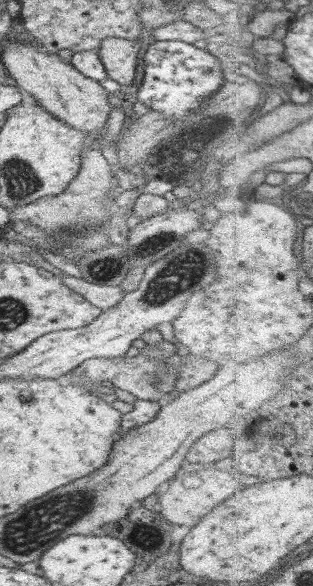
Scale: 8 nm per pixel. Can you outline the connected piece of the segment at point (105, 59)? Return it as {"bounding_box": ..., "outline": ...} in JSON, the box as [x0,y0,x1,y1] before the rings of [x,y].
{"bounding_box":[96,38,140,85],"outline":[[[105,38],[96,49],[98,58],[103,64],[106,77],[118,84],[129,85],[135,73],[135,59],[139,51],[140,40],[123,38]]]}

